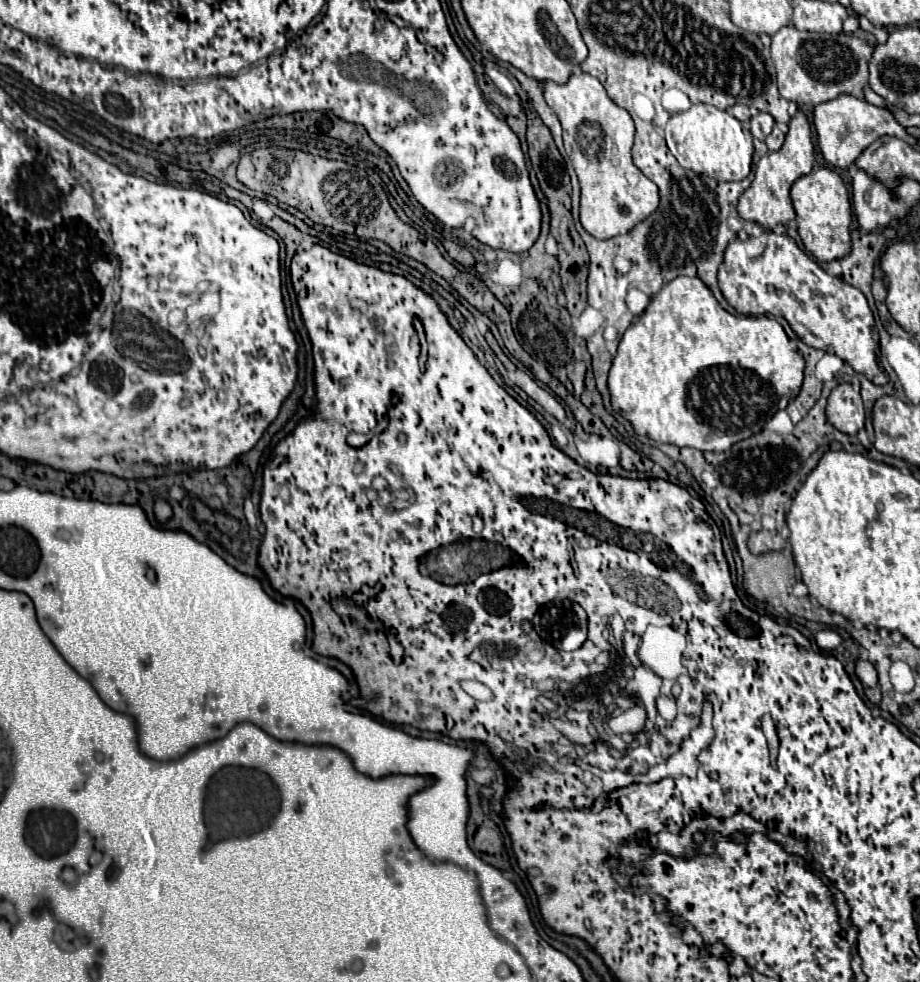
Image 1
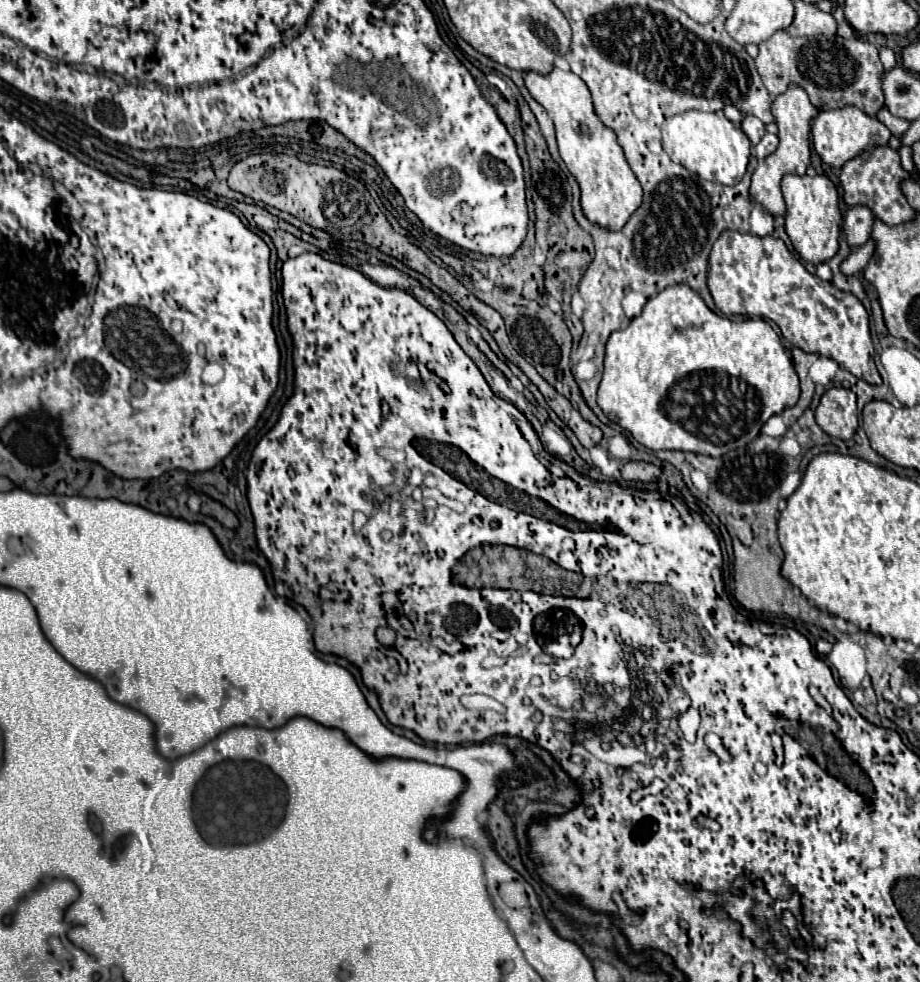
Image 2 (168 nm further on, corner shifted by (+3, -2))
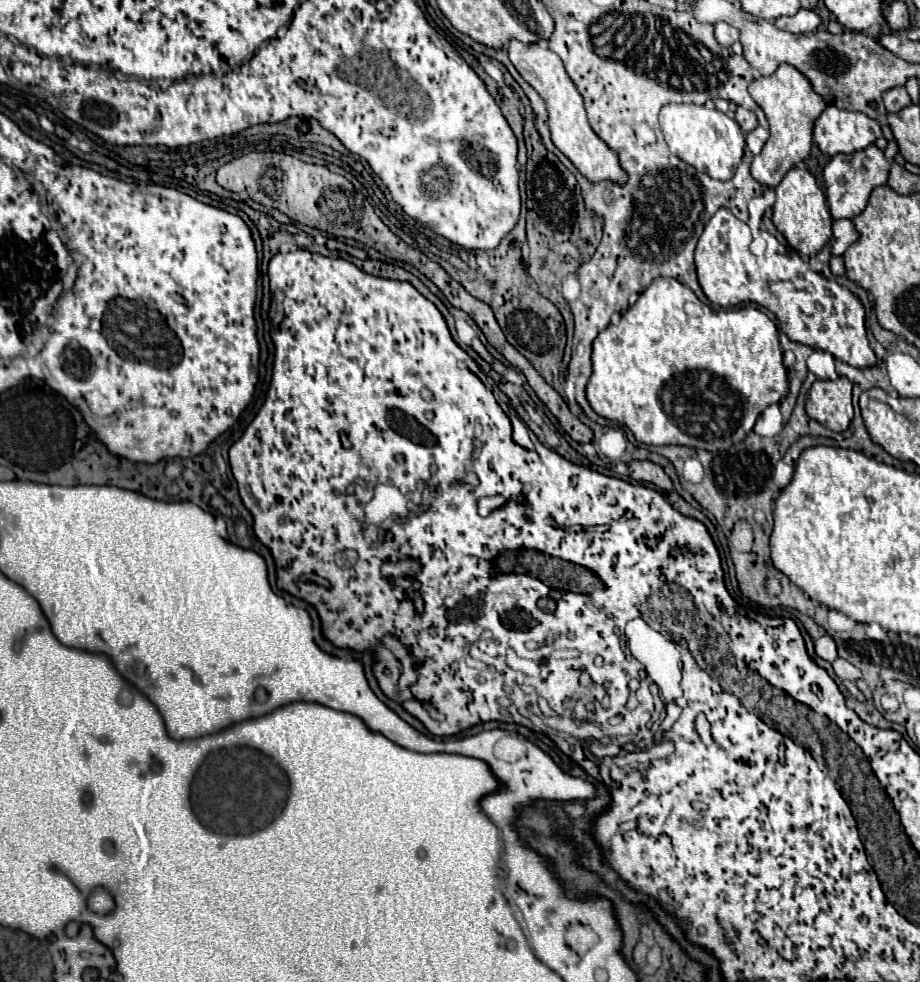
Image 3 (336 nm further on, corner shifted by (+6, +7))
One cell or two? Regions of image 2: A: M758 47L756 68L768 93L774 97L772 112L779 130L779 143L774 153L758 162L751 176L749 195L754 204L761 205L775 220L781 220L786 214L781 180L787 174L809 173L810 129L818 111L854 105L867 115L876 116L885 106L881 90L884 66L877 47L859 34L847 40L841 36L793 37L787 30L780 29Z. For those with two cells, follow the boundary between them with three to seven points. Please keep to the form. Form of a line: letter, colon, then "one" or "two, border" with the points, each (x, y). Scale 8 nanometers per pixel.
A: two, border (774, 98), (791, 84), (795, 84), (804, 91), (810, 102), (818, 110)

